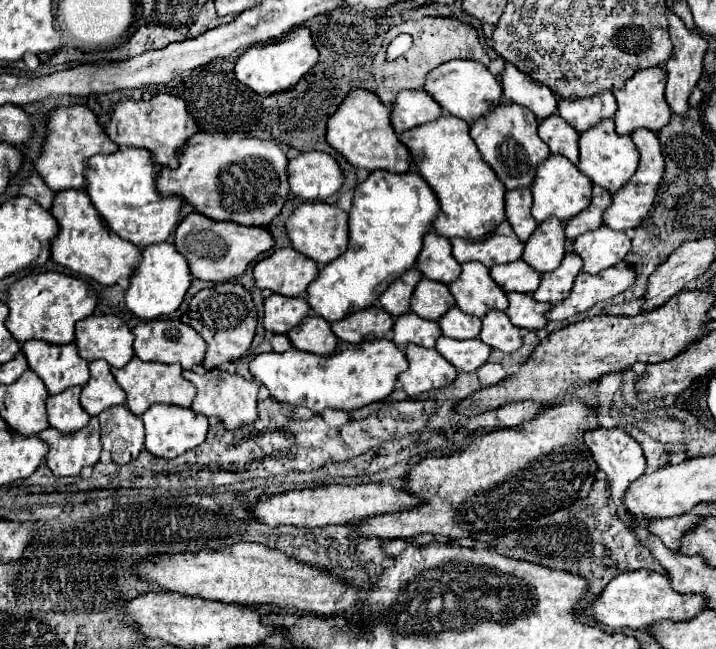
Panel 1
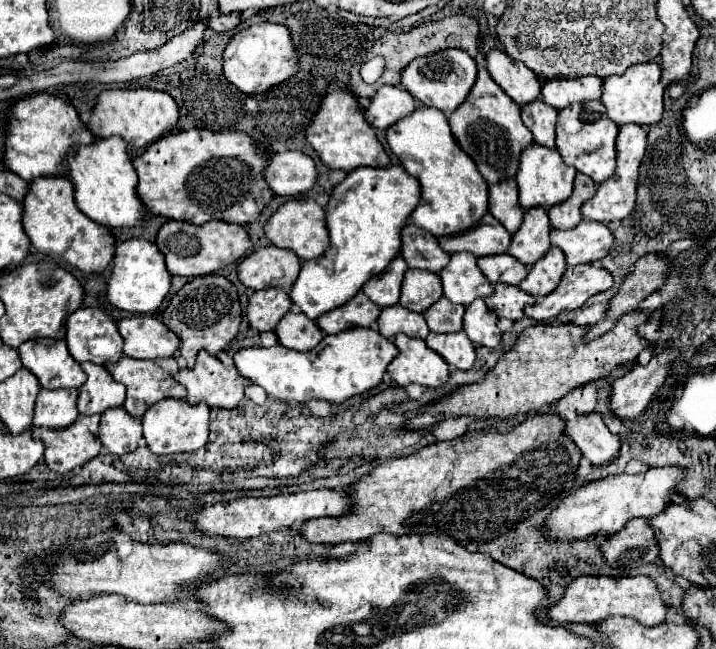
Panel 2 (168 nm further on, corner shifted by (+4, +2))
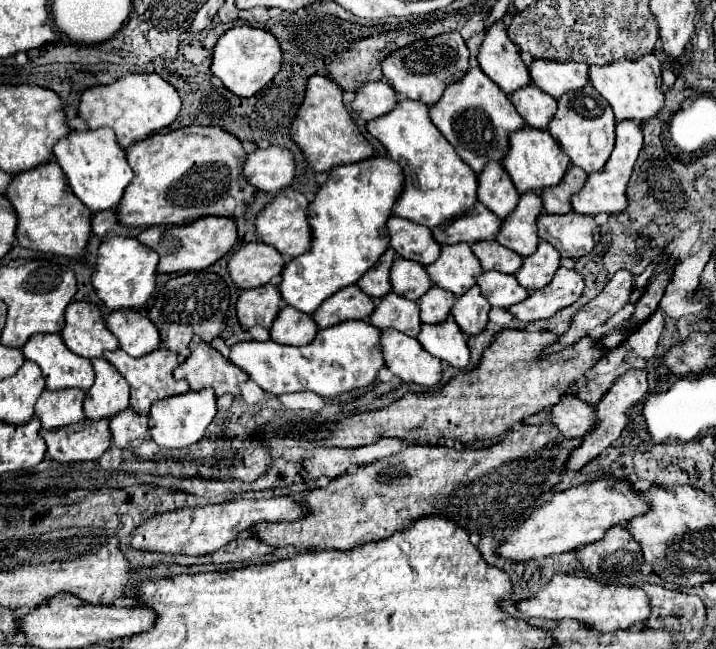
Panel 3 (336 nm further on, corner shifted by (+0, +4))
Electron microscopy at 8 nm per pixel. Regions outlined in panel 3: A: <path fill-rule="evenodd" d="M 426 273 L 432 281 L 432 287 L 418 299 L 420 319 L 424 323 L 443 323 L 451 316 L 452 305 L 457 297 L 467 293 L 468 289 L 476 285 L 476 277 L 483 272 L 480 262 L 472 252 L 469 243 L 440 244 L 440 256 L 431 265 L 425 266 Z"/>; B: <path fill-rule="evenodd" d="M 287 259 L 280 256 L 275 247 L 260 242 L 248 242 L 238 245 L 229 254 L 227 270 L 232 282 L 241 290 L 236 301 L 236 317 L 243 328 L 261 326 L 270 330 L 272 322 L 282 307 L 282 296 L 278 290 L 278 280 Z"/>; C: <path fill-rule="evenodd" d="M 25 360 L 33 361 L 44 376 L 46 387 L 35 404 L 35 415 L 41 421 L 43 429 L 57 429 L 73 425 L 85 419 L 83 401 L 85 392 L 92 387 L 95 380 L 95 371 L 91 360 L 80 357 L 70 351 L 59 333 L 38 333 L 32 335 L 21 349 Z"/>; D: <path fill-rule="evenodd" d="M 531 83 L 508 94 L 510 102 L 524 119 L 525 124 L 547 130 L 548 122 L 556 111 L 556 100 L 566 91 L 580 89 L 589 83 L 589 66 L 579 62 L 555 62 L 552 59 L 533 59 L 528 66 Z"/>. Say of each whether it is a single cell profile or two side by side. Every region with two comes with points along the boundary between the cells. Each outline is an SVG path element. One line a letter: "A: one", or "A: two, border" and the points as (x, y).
A: two, border (433, 285), (436, 284), (448, 290), (456, 298)
B: two, border (276, 283), (267, 282), (260, 286), (241, 290)
C: two, border (45, 389), (77, 387), (85, 391)
D: two, border (531, 83), (533, 82), (556, 99)

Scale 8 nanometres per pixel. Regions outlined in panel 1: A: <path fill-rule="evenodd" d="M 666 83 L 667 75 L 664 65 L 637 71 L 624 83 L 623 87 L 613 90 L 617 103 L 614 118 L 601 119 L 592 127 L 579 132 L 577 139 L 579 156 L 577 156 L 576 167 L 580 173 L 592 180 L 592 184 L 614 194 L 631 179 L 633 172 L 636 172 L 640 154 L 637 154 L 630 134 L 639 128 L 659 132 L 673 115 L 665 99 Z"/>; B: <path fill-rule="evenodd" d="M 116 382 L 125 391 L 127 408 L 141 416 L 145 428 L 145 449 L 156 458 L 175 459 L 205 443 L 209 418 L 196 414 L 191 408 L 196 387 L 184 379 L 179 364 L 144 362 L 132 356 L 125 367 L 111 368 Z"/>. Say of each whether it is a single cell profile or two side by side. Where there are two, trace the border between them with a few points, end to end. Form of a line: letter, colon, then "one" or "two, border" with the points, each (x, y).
A: two, border (613, 118), (614, 128), (620, 134), (629, 135)
B: two, border (190, 408), (175, 404), (155, 403), (141, 416)

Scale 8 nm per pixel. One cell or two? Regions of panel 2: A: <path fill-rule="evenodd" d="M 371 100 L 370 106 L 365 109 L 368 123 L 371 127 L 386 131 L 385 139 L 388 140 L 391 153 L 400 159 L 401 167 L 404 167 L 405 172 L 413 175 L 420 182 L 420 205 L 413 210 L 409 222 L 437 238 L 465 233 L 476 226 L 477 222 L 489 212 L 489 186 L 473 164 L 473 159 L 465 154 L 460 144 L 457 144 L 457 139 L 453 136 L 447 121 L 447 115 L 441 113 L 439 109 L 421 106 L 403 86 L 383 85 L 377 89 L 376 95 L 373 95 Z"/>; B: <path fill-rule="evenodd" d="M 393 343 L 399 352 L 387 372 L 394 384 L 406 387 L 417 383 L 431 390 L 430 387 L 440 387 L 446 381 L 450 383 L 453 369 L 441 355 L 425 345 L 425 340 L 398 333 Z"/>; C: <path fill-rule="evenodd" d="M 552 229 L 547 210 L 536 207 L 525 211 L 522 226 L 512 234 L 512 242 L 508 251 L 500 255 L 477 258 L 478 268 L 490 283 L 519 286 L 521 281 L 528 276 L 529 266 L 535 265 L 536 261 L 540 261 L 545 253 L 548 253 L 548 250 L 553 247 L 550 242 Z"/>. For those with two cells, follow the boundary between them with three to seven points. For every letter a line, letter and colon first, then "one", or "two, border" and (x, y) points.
A: two, border (420, 105), (410, 114), (394, 122), (385, 130)
B: one
C: two, border (506, 252), (517, 258), (528, 266)

